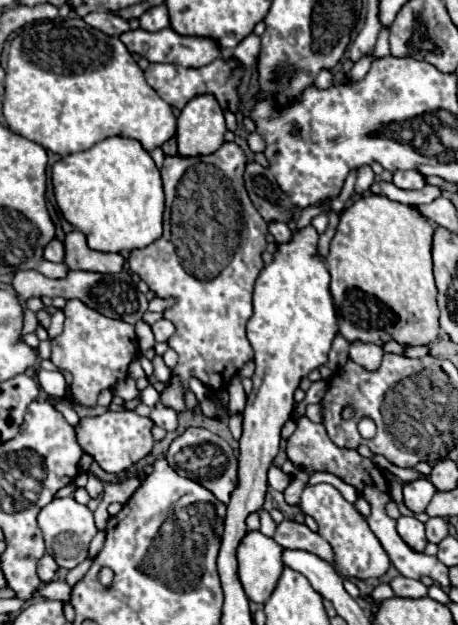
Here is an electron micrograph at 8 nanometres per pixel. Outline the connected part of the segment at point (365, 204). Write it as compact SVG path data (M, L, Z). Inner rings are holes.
M364 195L342 213L330 243L326 267L332 277L330 291L340 315L340 335L346 341L428 345L436 339L440 311L436 307L430 259L432 237L434 225L418 207L392 201L386 195ZM356 289L376 299L356 299Z

